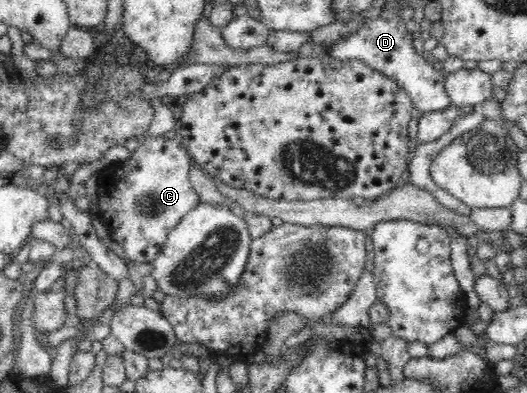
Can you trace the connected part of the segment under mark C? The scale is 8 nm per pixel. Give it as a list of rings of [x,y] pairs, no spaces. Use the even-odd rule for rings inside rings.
[[[147,136],[127,160],[102,169],[97,178],[102,232],[123,247],[124,259],[153,263],[172,229],[201,202],[189,181],[191,157],[180,137]]]

